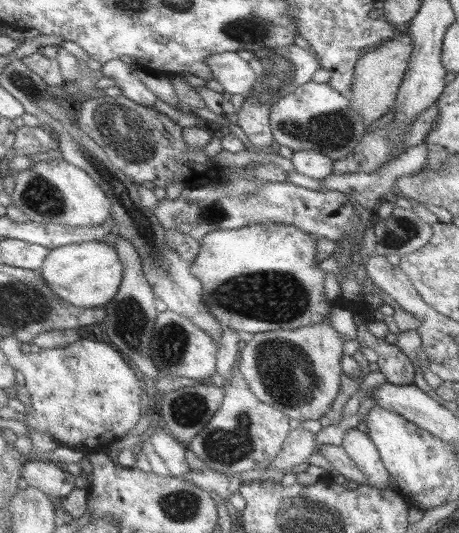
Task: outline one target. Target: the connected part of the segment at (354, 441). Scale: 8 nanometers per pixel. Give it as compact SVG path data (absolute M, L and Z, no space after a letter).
M350 429L342 437L341 447L366 475L366 484L377 489L387 488L390 482L389 472L380 460L379 452L369 434L359 429Z

